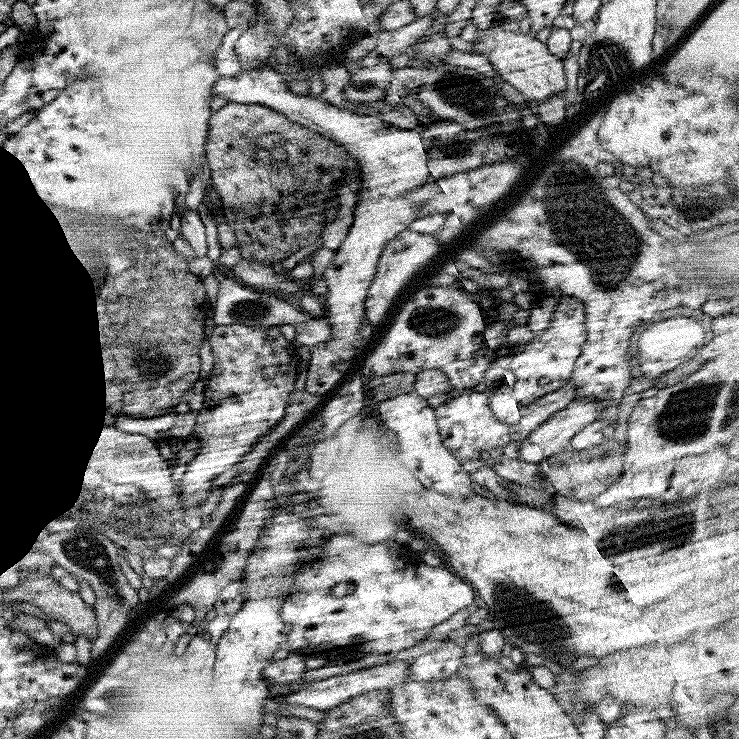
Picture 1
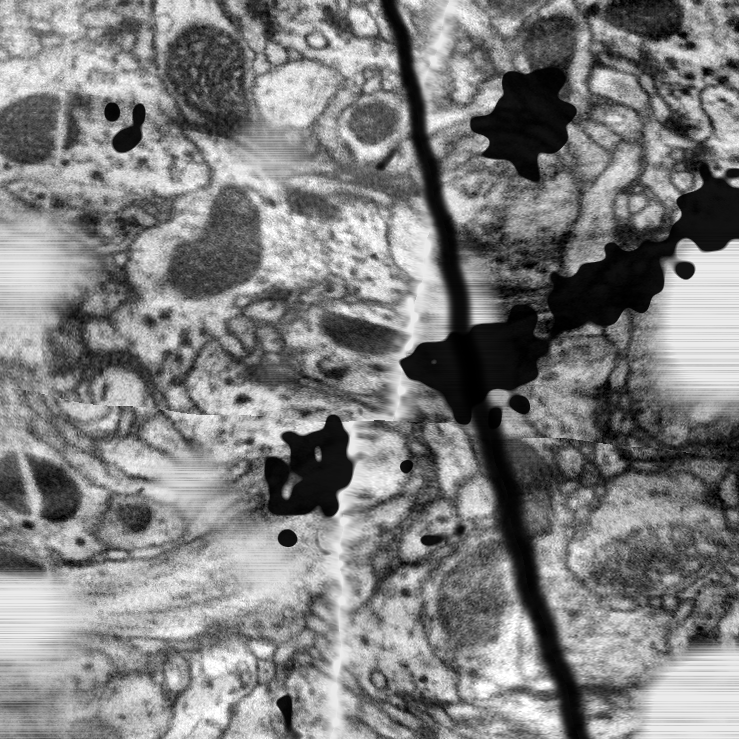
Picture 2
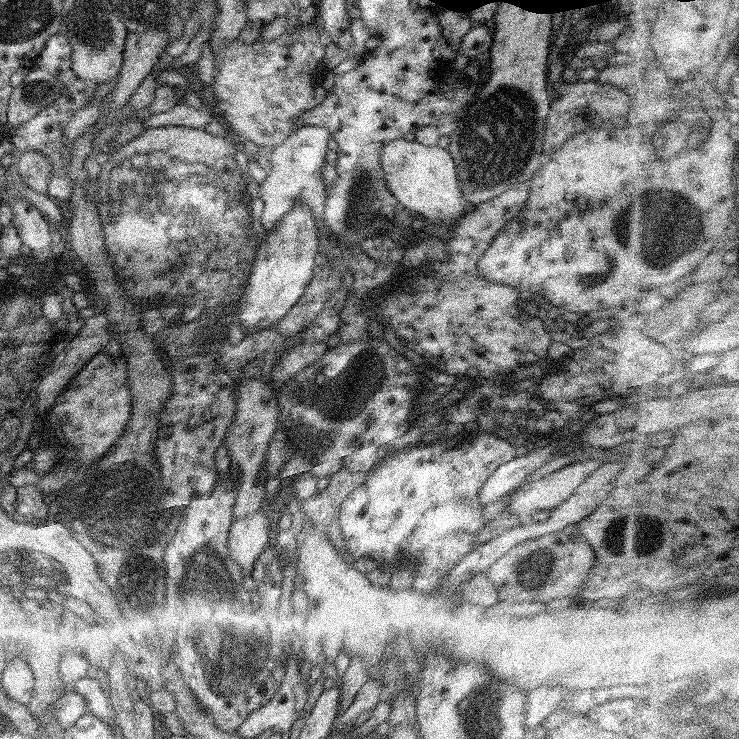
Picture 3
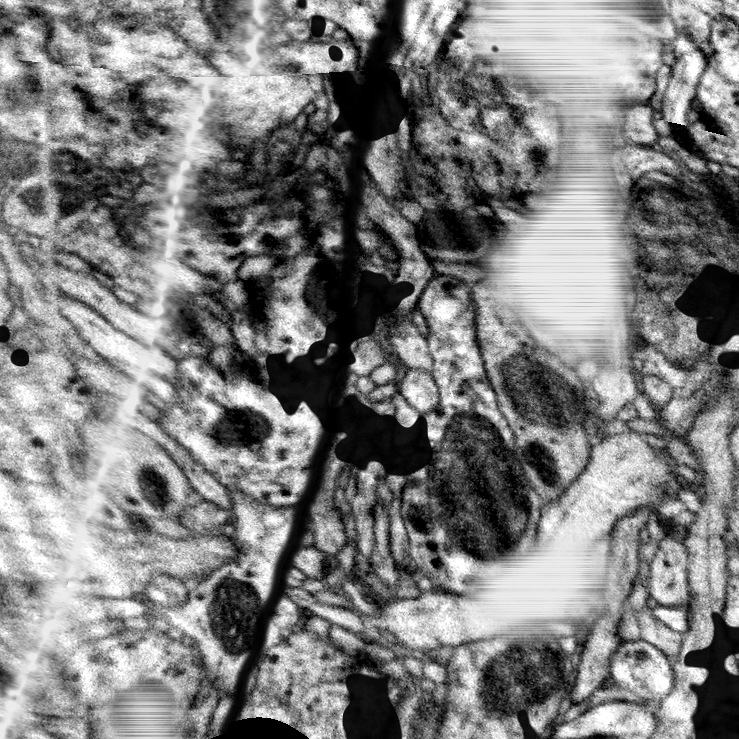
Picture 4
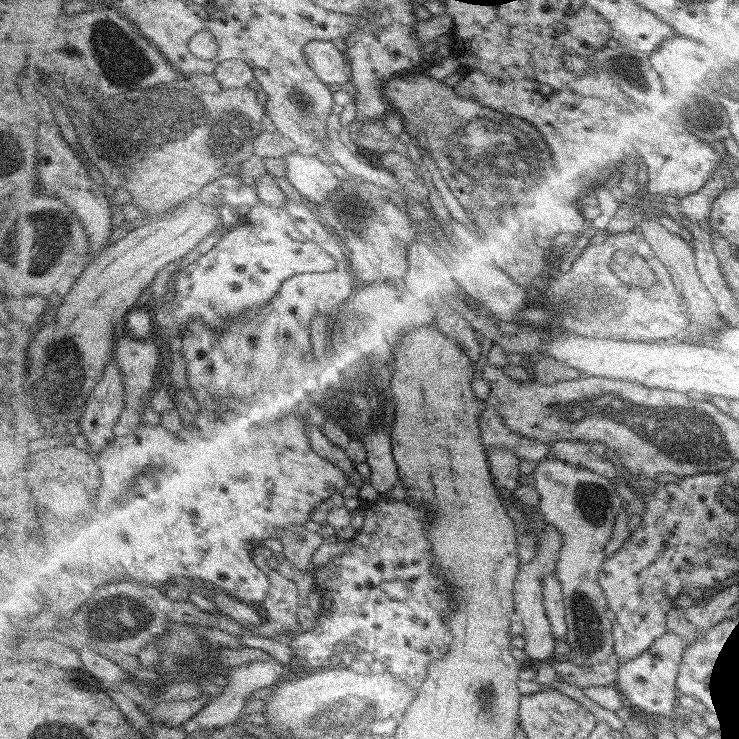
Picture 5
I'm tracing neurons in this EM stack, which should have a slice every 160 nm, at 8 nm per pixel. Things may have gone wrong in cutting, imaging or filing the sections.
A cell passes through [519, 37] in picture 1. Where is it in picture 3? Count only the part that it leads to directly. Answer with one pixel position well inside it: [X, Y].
[423, 179]

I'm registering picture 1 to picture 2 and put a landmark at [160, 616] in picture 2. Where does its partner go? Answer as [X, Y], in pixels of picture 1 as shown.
[617, 620]

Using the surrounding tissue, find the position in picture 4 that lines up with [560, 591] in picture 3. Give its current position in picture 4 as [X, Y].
[132, 499]

